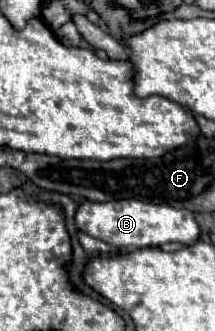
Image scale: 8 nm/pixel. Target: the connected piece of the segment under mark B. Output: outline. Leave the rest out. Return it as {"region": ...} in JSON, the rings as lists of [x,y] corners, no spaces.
{"region":[[[121,199],[121,201],[107,201],[107,203],[93,203],[85,201],[77,215],[75,223],[79,231],[101,239],[115,247],[159,247],[163,243],[181,243],[181,245],[193,245],[199,241],[199,225],[195,221],[193,211],[175,209],[169,205],[153,205],[143,203],[137,199]]]}

